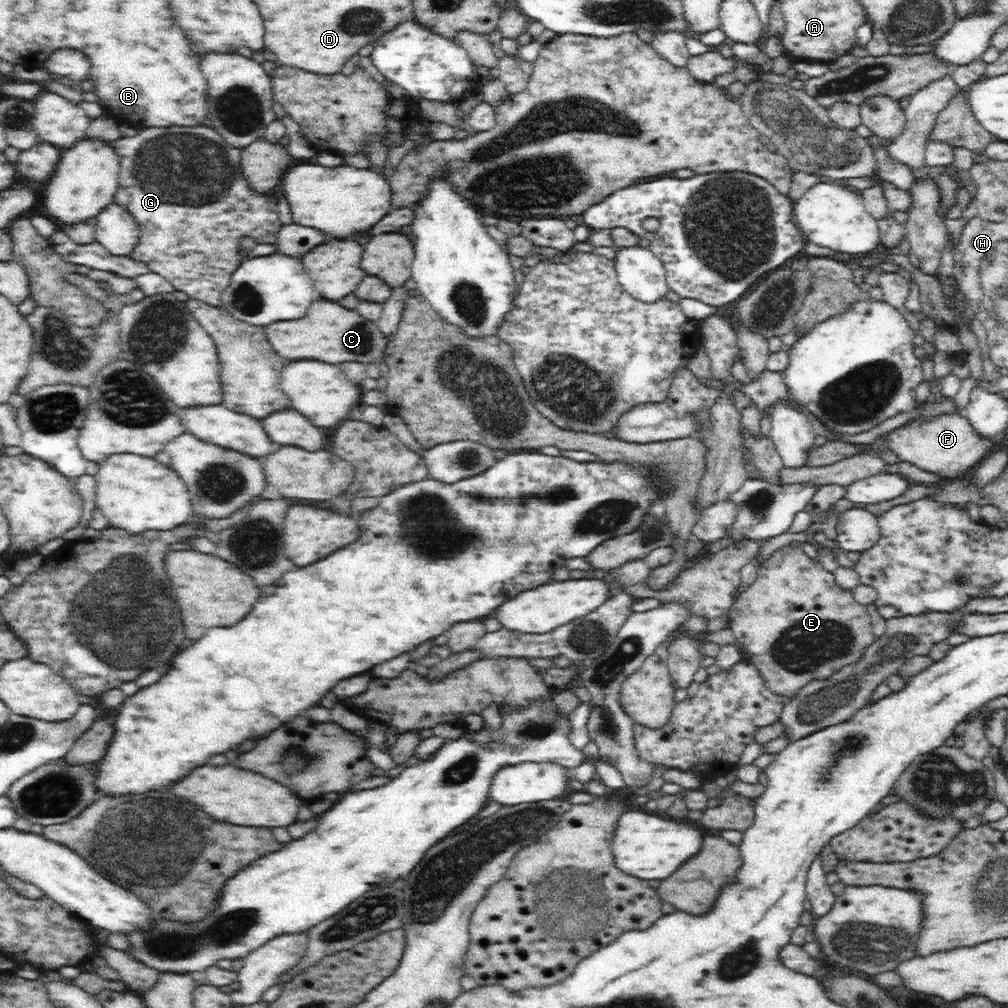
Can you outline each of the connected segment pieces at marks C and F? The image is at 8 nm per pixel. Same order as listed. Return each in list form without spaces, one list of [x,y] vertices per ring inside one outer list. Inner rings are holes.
[[[326,299],[314,302],[302,320],[269,324],[264,328],[264,332],[271,351],[278,358],[290,362],[318,360],[334,365],[345,362],[379,362],[387,344],[375,322],[370,322],[356,312]]]
[[[955,412],[936,413],[929,417],[920,417],[894,428],[881,438],[883,447],[888,448],[898,460],[910,462],[941,478],[962,476],[973,470],[982,458],[992,450],[996,442],[985,442],[971,431],[971,426],[963,414]]]

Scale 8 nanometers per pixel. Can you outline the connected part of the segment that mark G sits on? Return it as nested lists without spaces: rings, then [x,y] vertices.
[[[162,128],[162,129],[144,129],[133,138],[120,138],[116,141],[108,142],[113,154],[117,157],[117,163],[120,167],[120,182],[116,189],[114,204],[123,208],[129,216],[140,227],[140,245],[132,255],[135,259],[150,263],[152,272],[158,273],[167,278],[175,290],[185,292],[191,299],[219,306],[220,293],[229,285],[229,278],[232,271],[242,262],[243,256],[240,256],[240,246],[242,240],[250,238],[254,244],[272,244],[275,234],[280,228],[280,220],[278,219],[278,196],[275,193],[269,194],[253,194],[245,188],[244,180],[239,169],[240,151],[236,148],[228,147],[222,137],[216,136],[212,130],[208,128]]]

